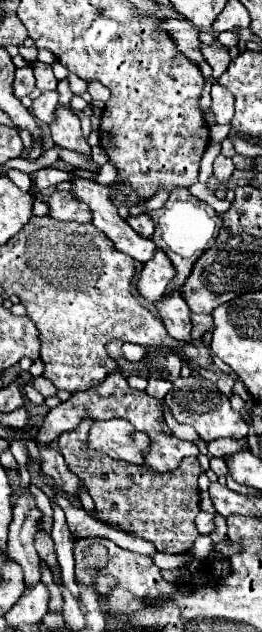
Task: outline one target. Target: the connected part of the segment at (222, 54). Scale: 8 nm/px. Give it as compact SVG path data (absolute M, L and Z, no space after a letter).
M201 42L201 52L203 52L207 64L213 68L213 78L215 78L215 80L217 80L217 78L227 70L227 66L231 64L231 58L229 58L229 54L227 54L227 48L221 46L219 42L213 42L213 44L207 44L207 46Z

